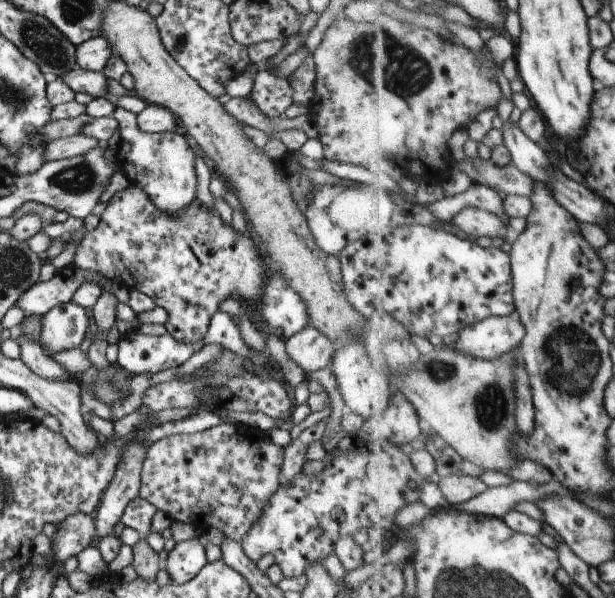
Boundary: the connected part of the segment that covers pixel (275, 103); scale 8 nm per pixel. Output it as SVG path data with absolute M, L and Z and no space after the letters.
M265 67L256 74L249 99L269 118L282 116L294 103L288 79L276 77Z

